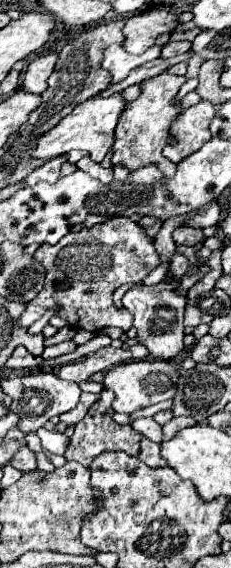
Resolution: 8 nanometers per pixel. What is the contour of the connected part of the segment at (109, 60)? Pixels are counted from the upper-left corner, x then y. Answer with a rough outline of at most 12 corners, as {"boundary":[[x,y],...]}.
{"boundary":[[122,45],[104,51],[102,67],[118,83],[146,61],[160,57],[160,47],[130,55]]}

